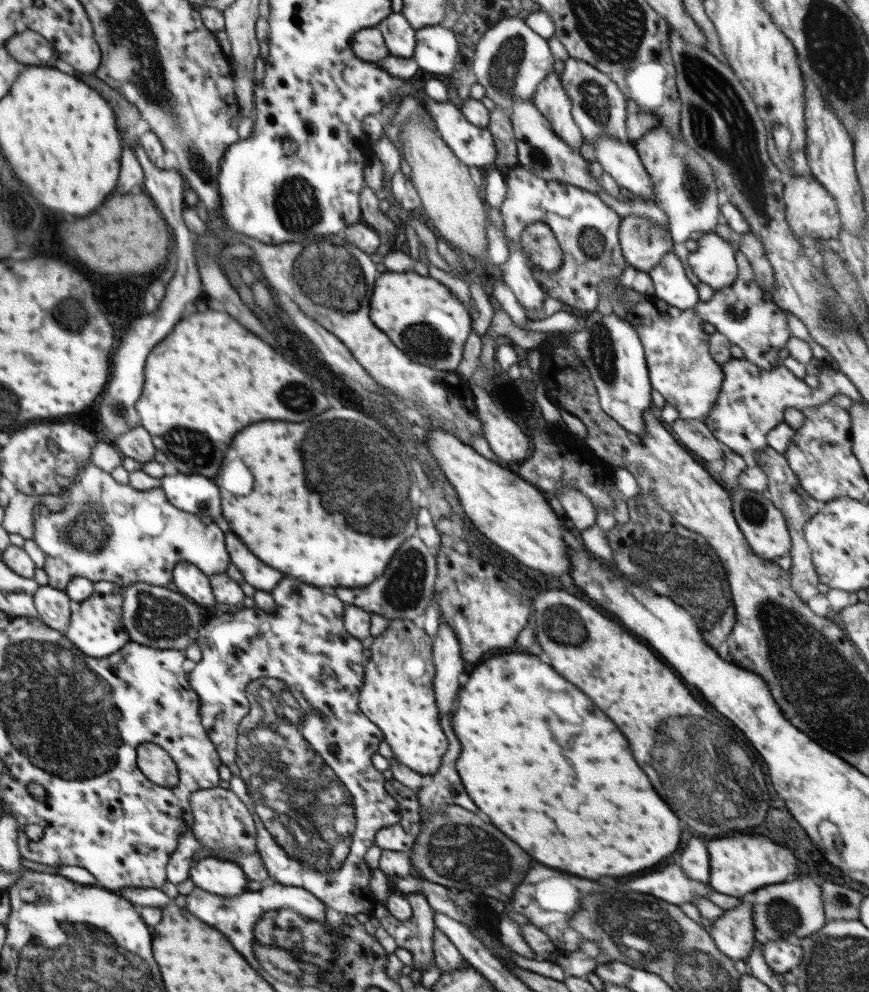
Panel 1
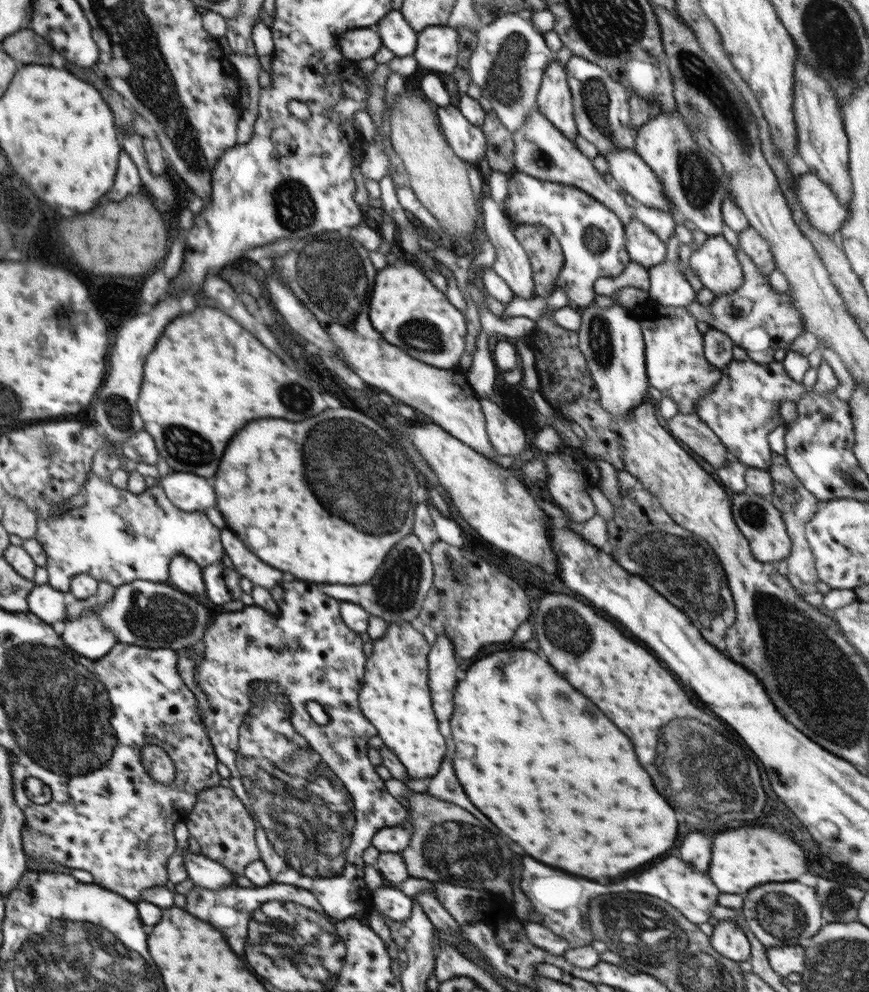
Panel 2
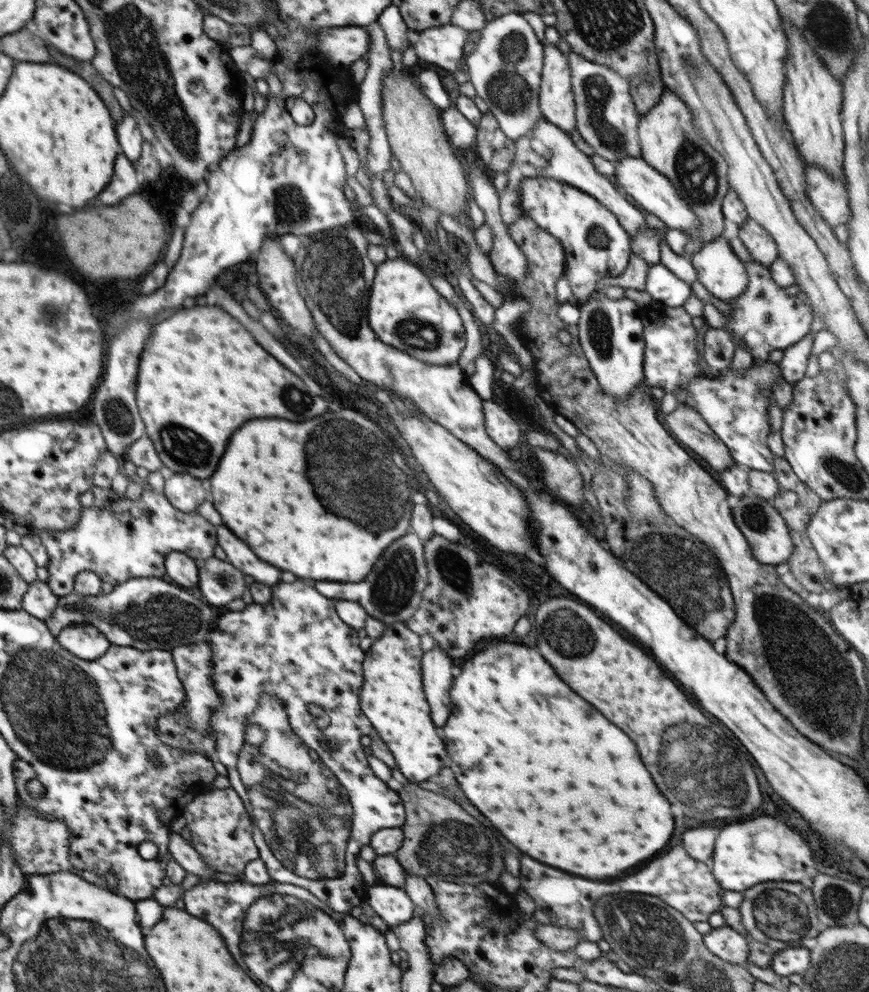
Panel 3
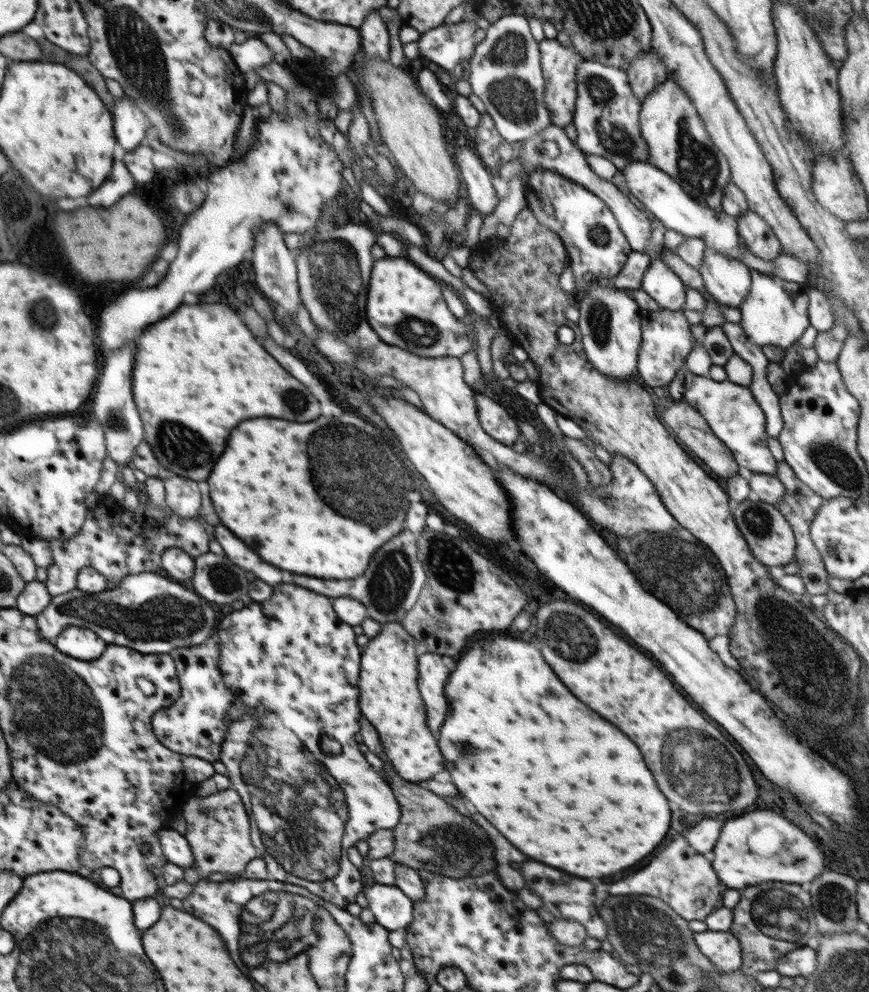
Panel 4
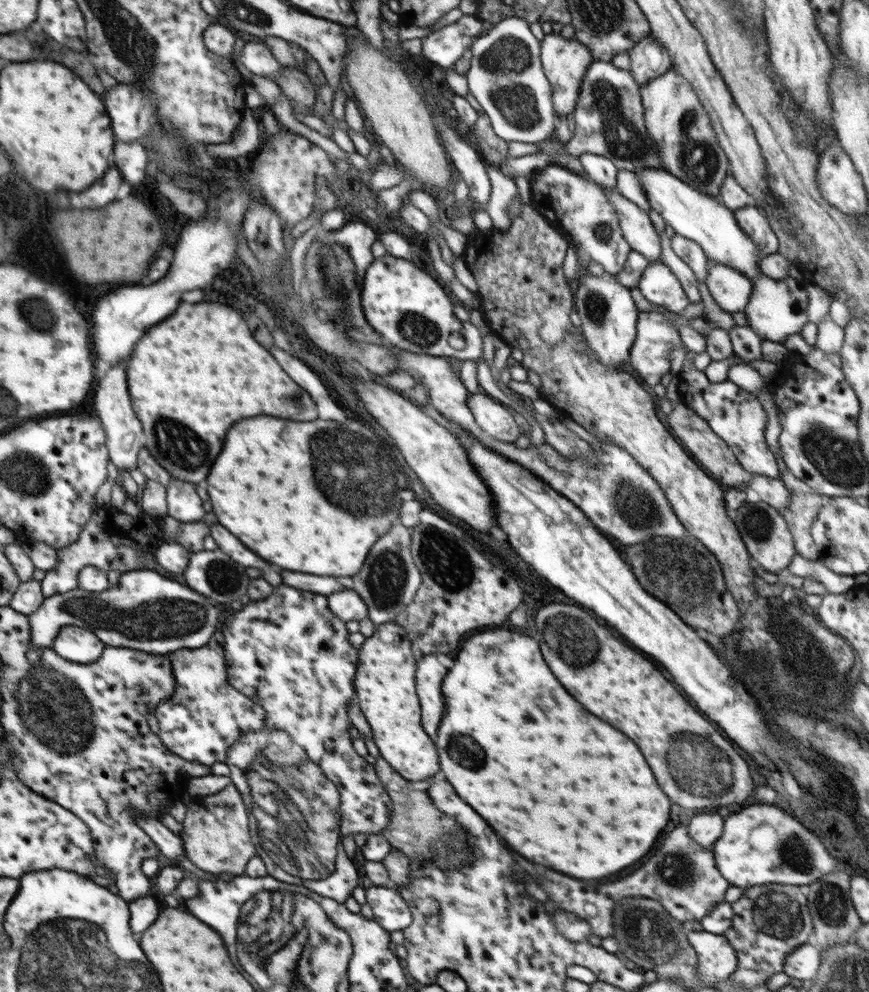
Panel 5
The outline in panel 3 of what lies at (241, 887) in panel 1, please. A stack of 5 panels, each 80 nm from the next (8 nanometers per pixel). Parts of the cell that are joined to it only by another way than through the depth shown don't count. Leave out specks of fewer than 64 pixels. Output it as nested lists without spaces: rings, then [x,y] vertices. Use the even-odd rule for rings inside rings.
[[[175,832],[170,833],[169,855],[186,872],[192,872],[192,874],[199,876],[201,881],[216,880],[215,876],[218,871],[210,868],[191,843]]]

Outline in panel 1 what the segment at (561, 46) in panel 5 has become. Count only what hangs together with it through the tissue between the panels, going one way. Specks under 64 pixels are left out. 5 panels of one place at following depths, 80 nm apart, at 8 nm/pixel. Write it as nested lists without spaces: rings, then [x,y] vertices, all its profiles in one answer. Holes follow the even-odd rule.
[[[548,73],[536,88],[532,104],[548,120],[552,130],[572,149],[579,151],[584,136],[572,117],[572,105],[561,83],[561,75]]]

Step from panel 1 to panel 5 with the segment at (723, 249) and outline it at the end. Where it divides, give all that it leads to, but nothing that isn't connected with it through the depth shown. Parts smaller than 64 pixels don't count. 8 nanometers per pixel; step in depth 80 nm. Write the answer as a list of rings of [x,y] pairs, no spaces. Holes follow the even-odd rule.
[[[712,260],[708,261],[705,283],[712,298],[730,314],[743,312],[753,291],[752,280],[743,272]]]

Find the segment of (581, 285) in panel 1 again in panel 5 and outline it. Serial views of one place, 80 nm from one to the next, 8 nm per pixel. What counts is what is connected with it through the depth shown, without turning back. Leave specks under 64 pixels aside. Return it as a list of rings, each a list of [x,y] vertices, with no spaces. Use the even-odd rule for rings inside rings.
[[[554,164],[534,174],[530,181],[532,189],[530,203],[550,224],[561,230],[569,242],[571,239],[575,244],[572,249],[576,252],[578,277],[582,275],[580,271],[587,270],[590,262],[600,264],[605,272],[613,275],[624,268],[632,250],[623,237],[616,210],[609,203],[602,187],[590,179],[582,178],[567,168]]]

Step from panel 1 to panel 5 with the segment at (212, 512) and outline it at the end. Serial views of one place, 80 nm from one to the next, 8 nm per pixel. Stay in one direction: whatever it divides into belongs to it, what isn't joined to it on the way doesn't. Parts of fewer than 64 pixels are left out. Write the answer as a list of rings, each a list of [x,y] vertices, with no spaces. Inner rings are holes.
[[[172,479],[165,488],[165,494],[167,515],[170,517],[184,523],[198,522],[206,518],[202,500],[196,493],[194,483]]]

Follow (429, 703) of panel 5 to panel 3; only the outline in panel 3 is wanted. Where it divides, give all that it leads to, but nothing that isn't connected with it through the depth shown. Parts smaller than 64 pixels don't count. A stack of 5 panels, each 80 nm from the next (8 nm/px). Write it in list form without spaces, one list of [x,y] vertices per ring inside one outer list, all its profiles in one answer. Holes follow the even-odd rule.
[[[434,647],[423,654],[424,668],[422,668],[422,682],[424,692],[430,702],[432,722],[436,728],[442,728],[450,716],[452,702],[450,702],[450,688],[452,688],[453,658],[443,649]]]

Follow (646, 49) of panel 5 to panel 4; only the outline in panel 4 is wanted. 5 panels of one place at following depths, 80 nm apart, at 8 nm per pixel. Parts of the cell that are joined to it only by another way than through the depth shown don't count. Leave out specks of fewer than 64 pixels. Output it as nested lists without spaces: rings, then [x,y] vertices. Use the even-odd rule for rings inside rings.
[[[654,48],[646,51],[646,53],[640,53],[636,60],[633,60],[631,68],[628,68],[626,72],[631,91],[640,103],[644,102],[645,98],[659,84],[668,79],[666,67]]]

